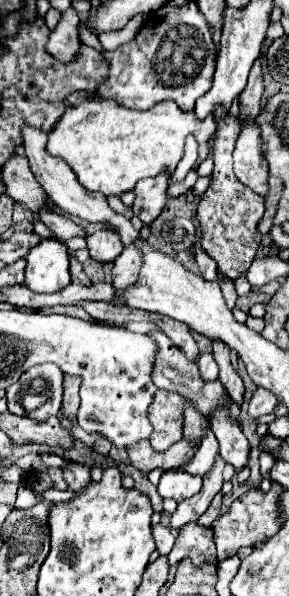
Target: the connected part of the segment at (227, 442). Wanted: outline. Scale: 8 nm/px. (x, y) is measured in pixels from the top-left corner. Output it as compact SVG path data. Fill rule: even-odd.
M215 412L211 420L211 430L219 440L221 458L233 468L243 468L249 462L249 440L241 432L233 420L229 420L229 412Z

